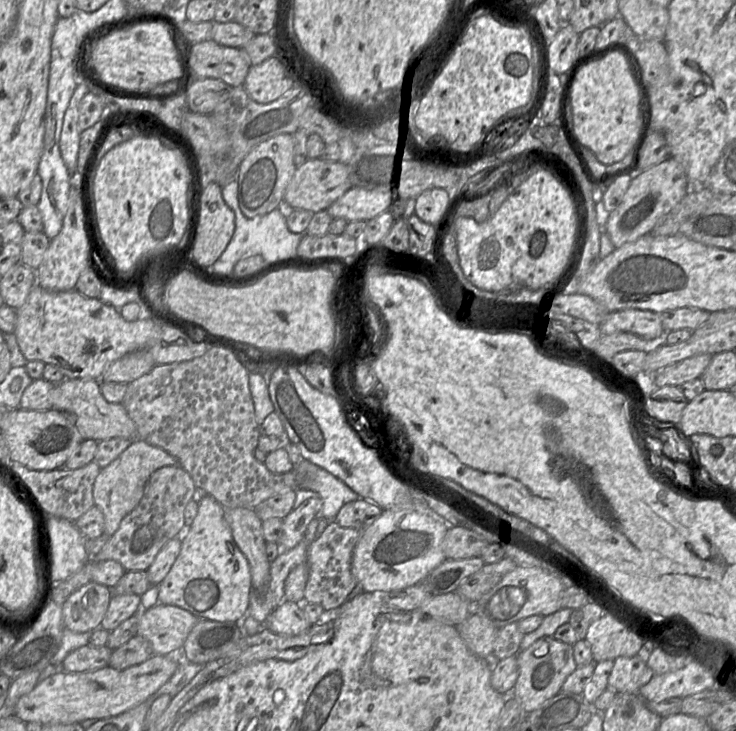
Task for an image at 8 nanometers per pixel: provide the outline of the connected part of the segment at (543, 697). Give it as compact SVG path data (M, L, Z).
M553 636L541 637L529 648L519 652L517 664L519 675L511 695L519 702L524 713L531 713L560 693L566 678L578 667L573 656L573 645Z

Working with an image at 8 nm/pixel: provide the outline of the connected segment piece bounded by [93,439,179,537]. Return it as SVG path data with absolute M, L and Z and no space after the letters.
M134 439L108 466L102 468L93 484L93 499L104 515L105 531L109 537L117 531L122 519L140 502L151 474L164 466L179 465L178 460L165 450L141 439Z

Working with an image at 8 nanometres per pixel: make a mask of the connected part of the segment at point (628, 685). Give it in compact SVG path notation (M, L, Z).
M637 655L618 657L609 675L608 688L617 693L638 693L639 689L654 676L653 670Z

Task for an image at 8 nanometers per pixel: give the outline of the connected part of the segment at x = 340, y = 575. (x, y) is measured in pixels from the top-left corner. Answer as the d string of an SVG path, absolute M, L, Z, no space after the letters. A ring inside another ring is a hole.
M329 522L323 533L309 545L306 558L309 578L305 587L305 602L319 604L324 610L333 611L349 599L349 594L357 584L351 563L353 550L361 533L359 530Z

